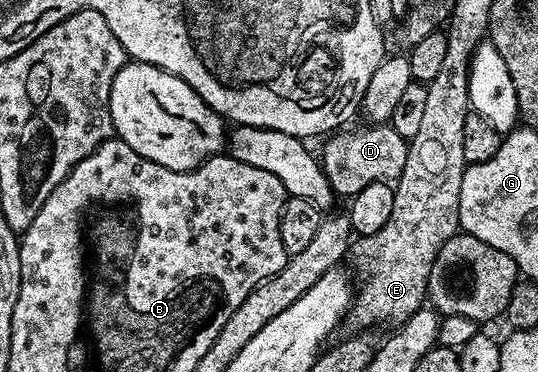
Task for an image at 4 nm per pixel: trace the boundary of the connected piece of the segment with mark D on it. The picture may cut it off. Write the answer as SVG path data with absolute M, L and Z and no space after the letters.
M364 125L357 127L354 131L350 129L341 129L336 133L330 134L324 140L325 148L319 151L319 162L322 170L325 171L327 181L331 189L338 195L352 197L358 195L367 185L372 183L396 184L397 178L403 173L403 165L407 165L407 153L409 145L404 137L396 132L396 129L390 125Z

